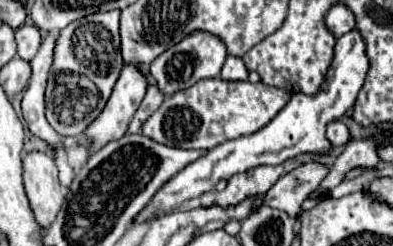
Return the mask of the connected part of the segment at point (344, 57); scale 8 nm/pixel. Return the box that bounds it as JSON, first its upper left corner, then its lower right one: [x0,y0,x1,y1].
[137,29,369,221]

